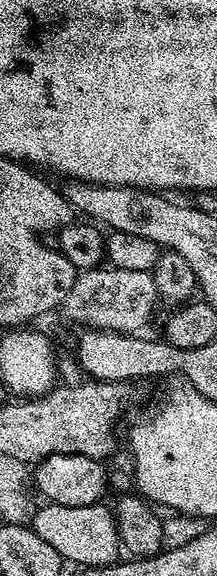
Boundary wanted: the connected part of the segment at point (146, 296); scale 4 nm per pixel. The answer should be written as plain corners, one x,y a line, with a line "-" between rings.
101,265
77,274
74,289
66,293
62,314
72,323
81,323
80,327
84,329
136,335
144,331
143,327
147,325
156,303
158,296
153,272

